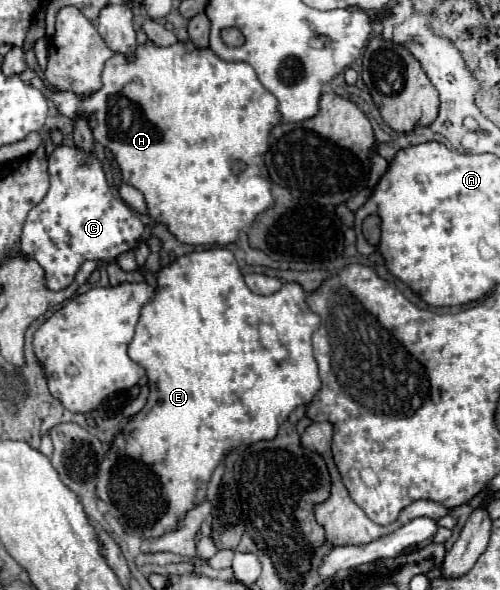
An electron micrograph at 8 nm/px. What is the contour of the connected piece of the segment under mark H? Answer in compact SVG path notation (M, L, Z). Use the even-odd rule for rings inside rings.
M147 40L145 44L137 46L133 60L129 60L123 54L115 54L113 58L109 58L105 62L105 66L103 66L103 72L101 72L103 88L99 92L95 92L93 96L89 96L89 98L79 98L79 96L75 96L71 92L59 92L59 90L49 92L45 88L43 80L37 78L33 70L25 70L21 74L21 80L31 84L31 86L35 86L35 88L39 88L47 98L51 98L55 102L57 110L63 116L73 120L77 114L85 114L89 118L91 130L93 130L93 138L115 154L115 160L117 160L119 168L121 168L121 174L123 174L123 182L135 186L145 196L147 212L149 212L151 220L165 224L177 236L177 240L181 240L181 242L187 242L187 244L193 244L193 246L217 246L217 244L225 246L225 244L231 244L237 238L239 230L243 230L245 226L251 226L251 222L255 220L257 214L261 214L261 212L265 212L267 208L273 206L271 180L269 180L269 172L265 168L265 152L269 148L269 134L271 134L271 130L281 124L281 114L279 114L279 106L277 106L275 96L271 96L271 92L267 92L263 88L263 84L259 84L259 78L255 76L255 70L247 62L227 62L227 60L221 60L211 48L187 50L187 46L183 42L177 42L173 46L163 48L163 46L157 46L151 40ZM237 160L245 162L245 170L235 176L231 166Z

